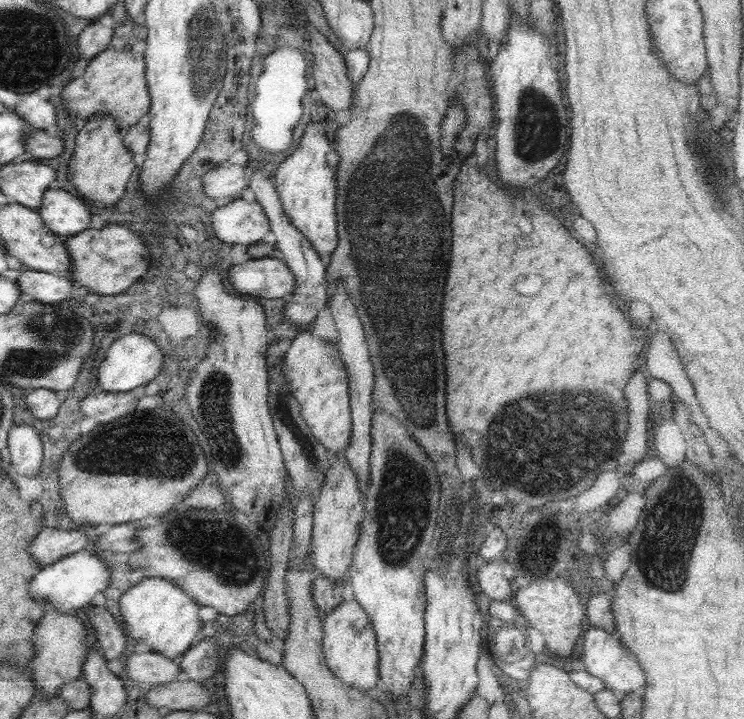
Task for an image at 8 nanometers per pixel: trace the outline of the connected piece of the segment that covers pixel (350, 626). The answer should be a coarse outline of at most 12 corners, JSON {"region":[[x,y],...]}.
{"region":[[354,600],[323,616],[321,648],[335,678],[378,690],[376,640]]}

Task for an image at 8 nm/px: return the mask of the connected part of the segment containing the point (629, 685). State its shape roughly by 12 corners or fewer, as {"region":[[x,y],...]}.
{"region":[[590,627],[584,669],[614,694],[643,694],[642,670],[618,637]]}

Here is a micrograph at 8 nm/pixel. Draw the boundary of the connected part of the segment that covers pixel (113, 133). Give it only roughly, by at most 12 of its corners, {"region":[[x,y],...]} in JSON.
{"region":[[107,115],[78,126],[67,180],[112,209],[149,142],[143,115],[121,131]]}

